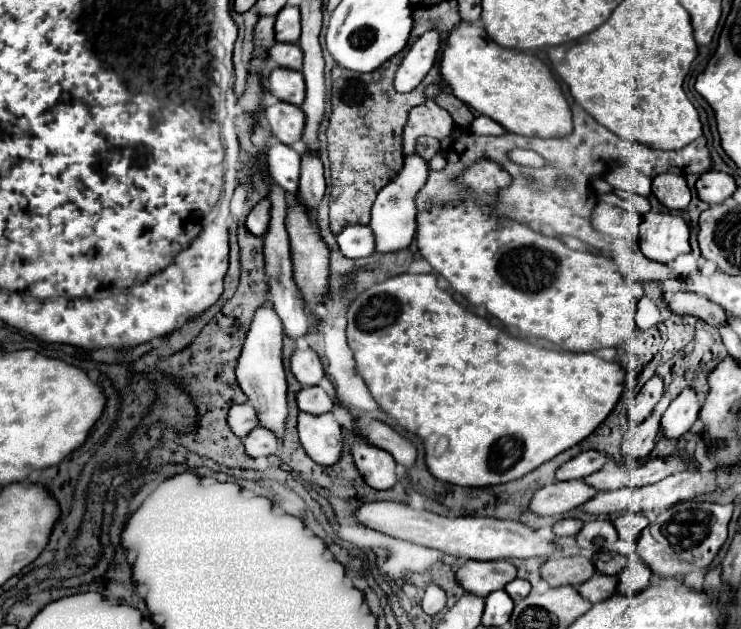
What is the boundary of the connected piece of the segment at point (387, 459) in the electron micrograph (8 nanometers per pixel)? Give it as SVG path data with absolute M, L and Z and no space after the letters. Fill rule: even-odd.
M357 431L351 437L351 453L355 465L365 479L365 483L373 489L393 489L397 483L395 477L395 459L387 455L387 451L377 449L365 443L361 437L357 439Z

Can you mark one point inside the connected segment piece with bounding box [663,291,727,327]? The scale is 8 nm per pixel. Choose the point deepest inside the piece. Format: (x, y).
(680, 302)

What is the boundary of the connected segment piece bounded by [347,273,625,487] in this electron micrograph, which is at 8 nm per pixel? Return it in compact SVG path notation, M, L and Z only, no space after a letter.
M403 273L393 279L387 279L385 283L373 285L365 293L361 293L361 297L357 297L351 303L347 313L347 343L355 355L355 371L367 383L373 399L381 405L385 413L393 415L403 429L407 429L409 433L417 435L423 441L425 463L429 473L439 481L461 485L461 487L491 487L491 485L501 485L507 481L521 479L529 471L537 469L539 465L547 463L561 451L577 445L587 435L591 435L619 403L625 389L625 369L619 363L603 361L593 353L567 353L567 351L559 353L559 351L543 349L523 339L515 339L503 333L499 327L493 327L487 319L473 315L463 305L453 301L449 293L437 287L437 277L433 277L433 273L427 273L427 275Z

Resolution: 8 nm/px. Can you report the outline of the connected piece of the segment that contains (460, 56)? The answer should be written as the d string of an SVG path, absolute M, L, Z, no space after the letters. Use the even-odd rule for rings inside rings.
M461 21L443 47L439 61L441 79L451 87L453 95L477 113L501 123L507 131L529 137L567 137L573 131L571 109L561 95L550 66L538 56L540 49L513 51L491 39L477 23Z

